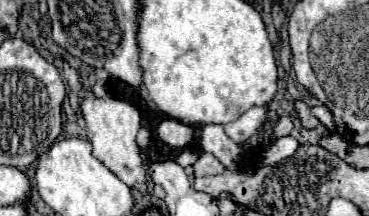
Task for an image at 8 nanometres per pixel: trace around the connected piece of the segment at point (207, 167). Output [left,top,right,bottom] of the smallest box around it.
[192,153,225,177]

